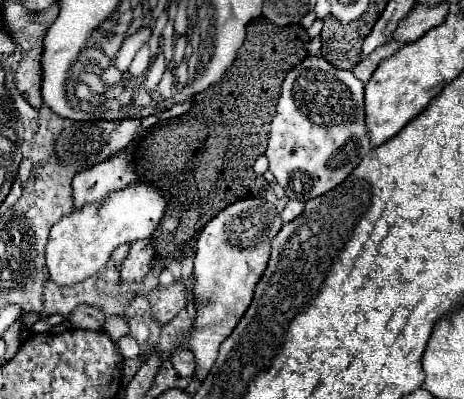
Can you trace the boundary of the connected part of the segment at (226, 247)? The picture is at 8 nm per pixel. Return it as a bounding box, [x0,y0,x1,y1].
[185,199,283,381]

